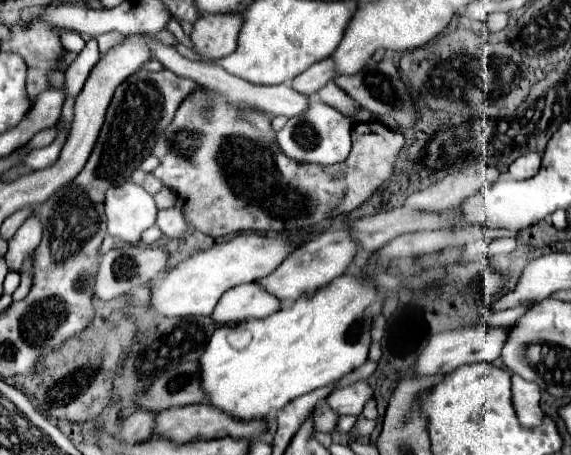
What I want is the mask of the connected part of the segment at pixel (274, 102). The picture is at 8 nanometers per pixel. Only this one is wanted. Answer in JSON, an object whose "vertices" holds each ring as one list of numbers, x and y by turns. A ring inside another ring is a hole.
{"vertices":[[151,42,151,52,153,56,171,72,175,72,177,76,183,76,183,78,191,78,193,82,197,82,199,86,207,86,207,88,215,88,219,90,223,96,227,96,231,102,237,102,237,104,243,104,243,106,257,106,265,112,273,112,273,116,277,114,283,114,283,116,297,116,301,112,307,110,307,102,309,102,309,96,303,96,299,92,295,92,293,88,285,86,285,84,279,84,279,86,259,86,259,84,251,84,251,82,245,82,229,72,225,72,223,68,219,66,209,66,205,62,193,62,185,56,181,56,175,48,167,48,165,44,155,44]]}

